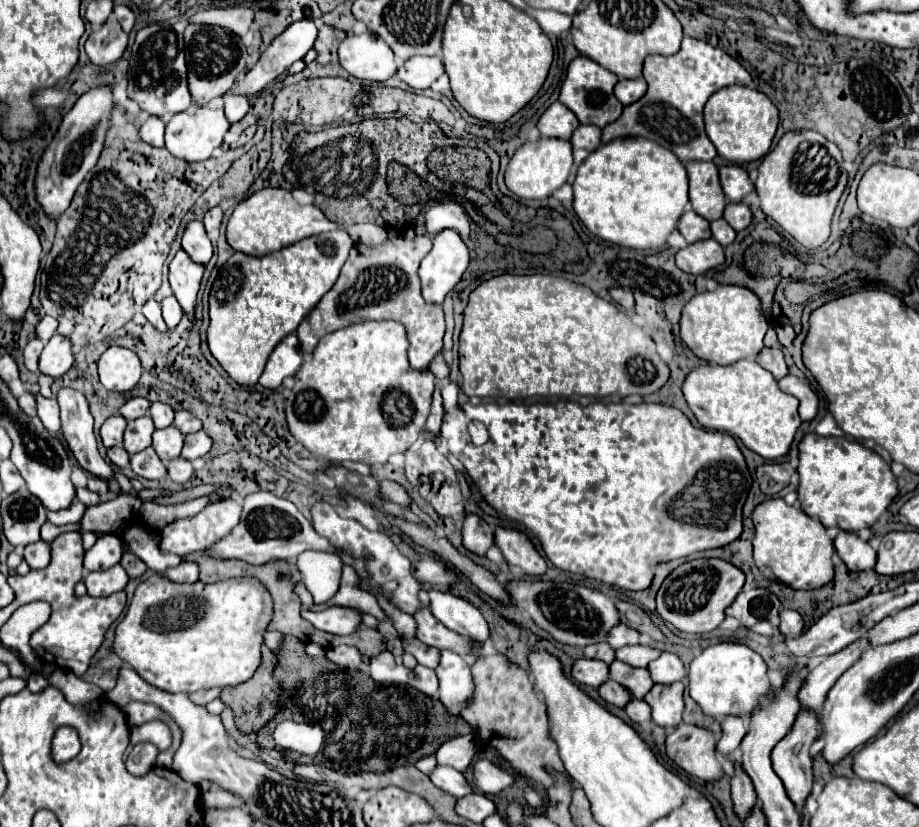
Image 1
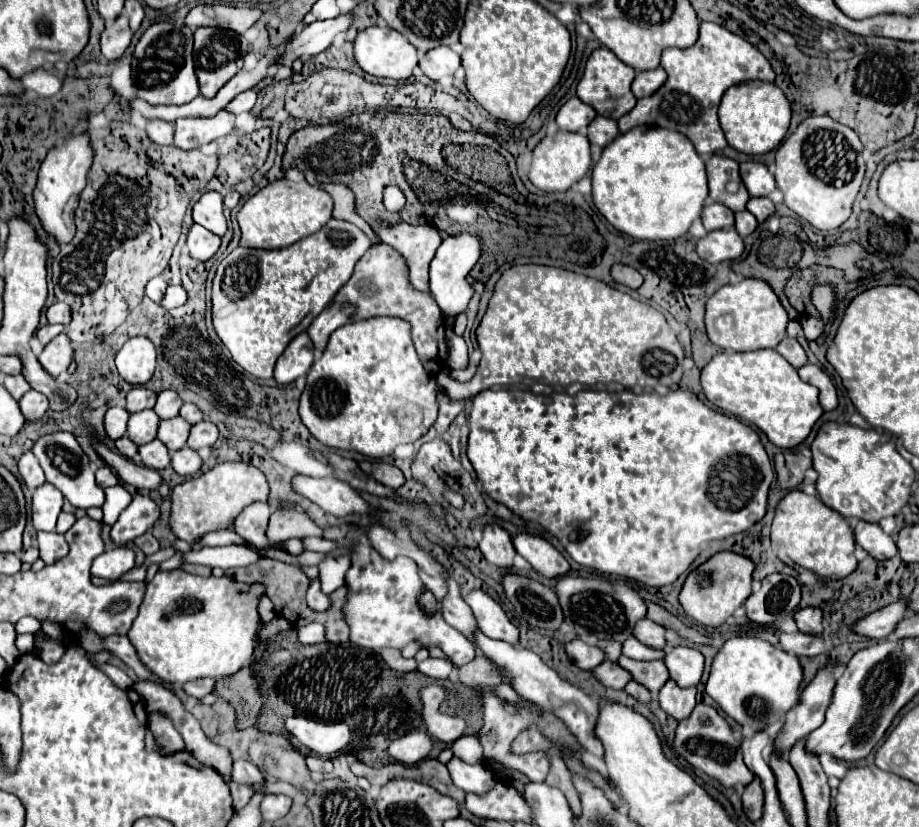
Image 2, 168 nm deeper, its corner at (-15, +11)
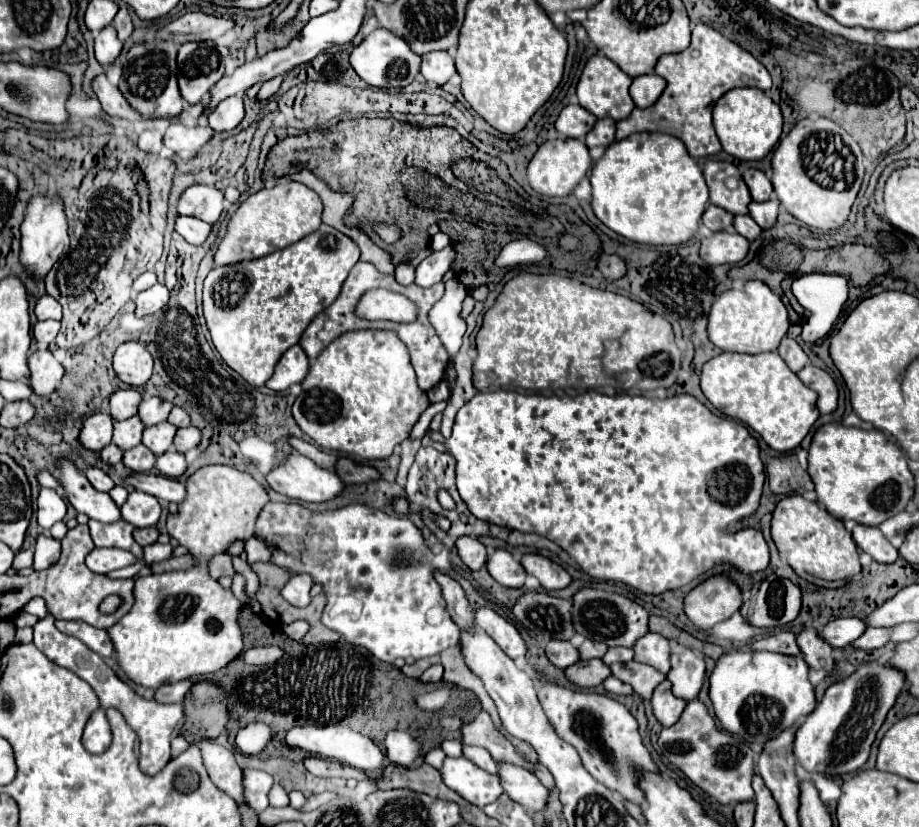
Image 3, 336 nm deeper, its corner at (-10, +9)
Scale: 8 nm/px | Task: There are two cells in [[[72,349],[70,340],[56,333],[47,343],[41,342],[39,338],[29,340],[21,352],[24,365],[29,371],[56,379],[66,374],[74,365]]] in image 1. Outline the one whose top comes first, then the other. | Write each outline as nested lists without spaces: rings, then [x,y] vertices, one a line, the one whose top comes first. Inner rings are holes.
[[[56,333],[45,343],[38,357],[38,371],[56,379],[63,376],[74,365],[73,346],[68,338]]]
[[[34,338],[33,340],[29,340],[21,349],[24,359],[24,365],[28,368],[29,371],[32,371],[36,374],[38,371],[38,357],[40,357],[40,353],[42,353],[42,349],[44,349],[45,343],[41,342],[39,338]]]

